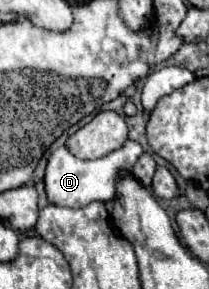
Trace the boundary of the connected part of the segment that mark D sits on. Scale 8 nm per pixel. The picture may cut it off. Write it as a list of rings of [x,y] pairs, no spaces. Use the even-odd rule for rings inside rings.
[[[127,139],[121,149],[93,161],[83,161],[73,157],[65,147],[59,147],[51,153],[45,169],[45,193],[49,203],[59,207],[85,207],[91,201],[111,201],[115,197],[115,183],[119,169],[131,169],[135,161],[141,157],[143,149],[137,141]]]

